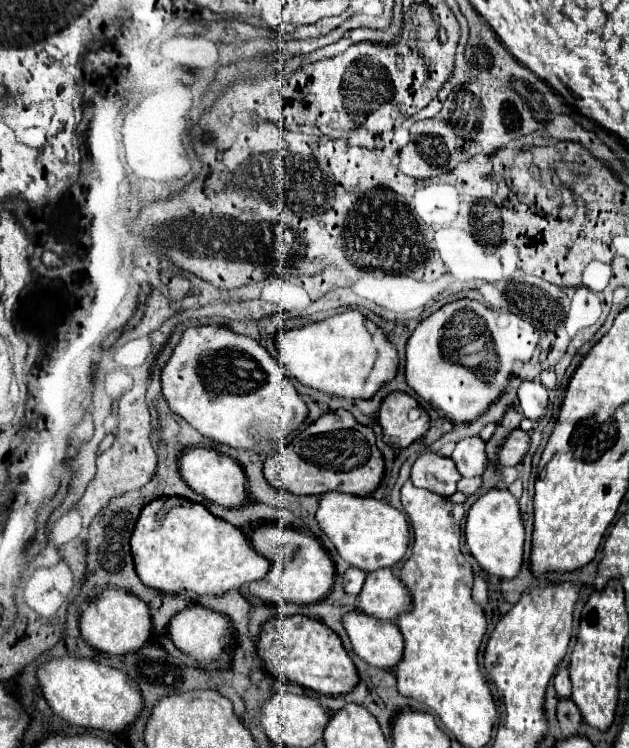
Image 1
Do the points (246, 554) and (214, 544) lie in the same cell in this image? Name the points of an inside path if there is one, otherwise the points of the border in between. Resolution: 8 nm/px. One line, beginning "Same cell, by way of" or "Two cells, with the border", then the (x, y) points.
Same cell, by way of (234, 560)

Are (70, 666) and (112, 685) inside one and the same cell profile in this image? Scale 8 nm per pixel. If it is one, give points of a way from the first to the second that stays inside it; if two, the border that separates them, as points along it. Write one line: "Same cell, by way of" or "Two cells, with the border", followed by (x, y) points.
Same cell, by way of (92, 676)

